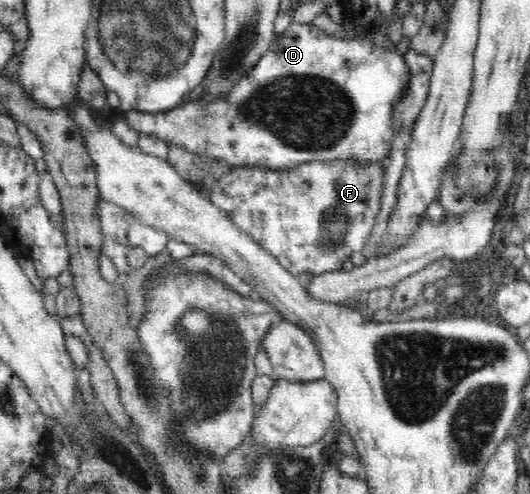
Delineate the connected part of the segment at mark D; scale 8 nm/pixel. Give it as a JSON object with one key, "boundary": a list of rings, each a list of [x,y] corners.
{"boundary":[[[292,22],[286,31],[281,35],[275,35],[270,44],[270,49],[260,58],[259,62],[239,82],[235,84],[225,98],[213,100],[213,102],[200,102],[200,100],[184,102],[182,105],[171,109],[170,111],[161,111],[158,113],[142,113],[139,111],[123,112],[123,119],[134,128],[138,134],[153,135],[157,139],[167,143],[175,143],[186,152],[193,153],[195,156],[210,158],[210,161],[228,164],[232,169],[237,167],[255,167],[269,170],[292,169],[297,165],[314,161],[345,161],[350,159],[357,162],[361,167],[369,167],[378,164],[388,157],[391,151],[392,141],[396,138],[396,132],[393,130],[393,112],[394,106],[401,100],[403,92],[407,87],[407,82],[411,75],[407,72],[407,61],[404,55],[397,51],[396,45],[388,41],[394,49],[385,49],[376,46],[370,39],[355,35],[355,29],[345,31],[345,37],[333,36],[327,34],[321,28],[309,24]]]}

